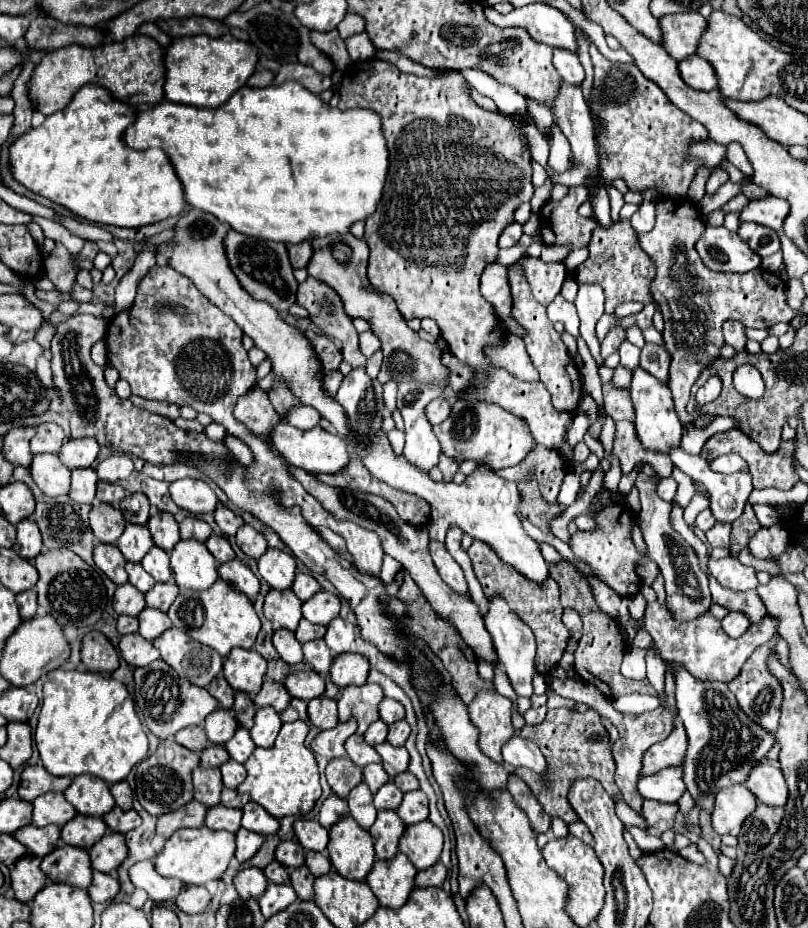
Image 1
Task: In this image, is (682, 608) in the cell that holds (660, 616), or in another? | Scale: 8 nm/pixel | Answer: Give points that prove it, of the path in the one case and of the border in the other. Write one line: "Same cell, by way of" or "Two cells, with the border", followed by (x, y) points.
Two cells, with the border (666, 603), (672, 617), (679, 622), (695, 621), (700, 615), (709, 611)

